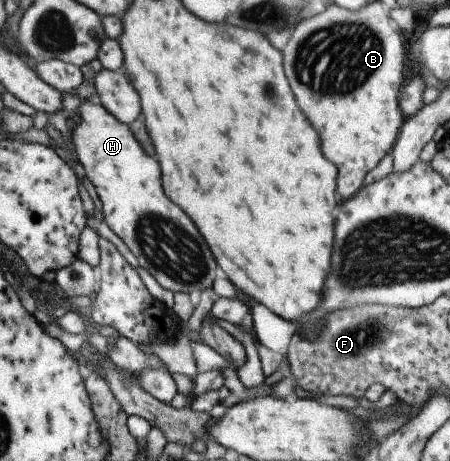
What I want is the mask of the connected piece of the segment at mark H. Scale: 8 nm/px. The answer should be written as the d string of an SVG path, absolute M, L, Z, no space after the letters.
M84 100L74 111L80 121L74 123L67 137L68 142L76 153L76 164L81 175L84 175L94 187L102 205L102 218L108 228L126 245L138 265L145 269L160 287L172 291L173 294L185 295L192 291L208 290L216 277L216 263L204 239L196 231L194 223L162 193L158 163L142 151L128 125L116 121L100 104Z

